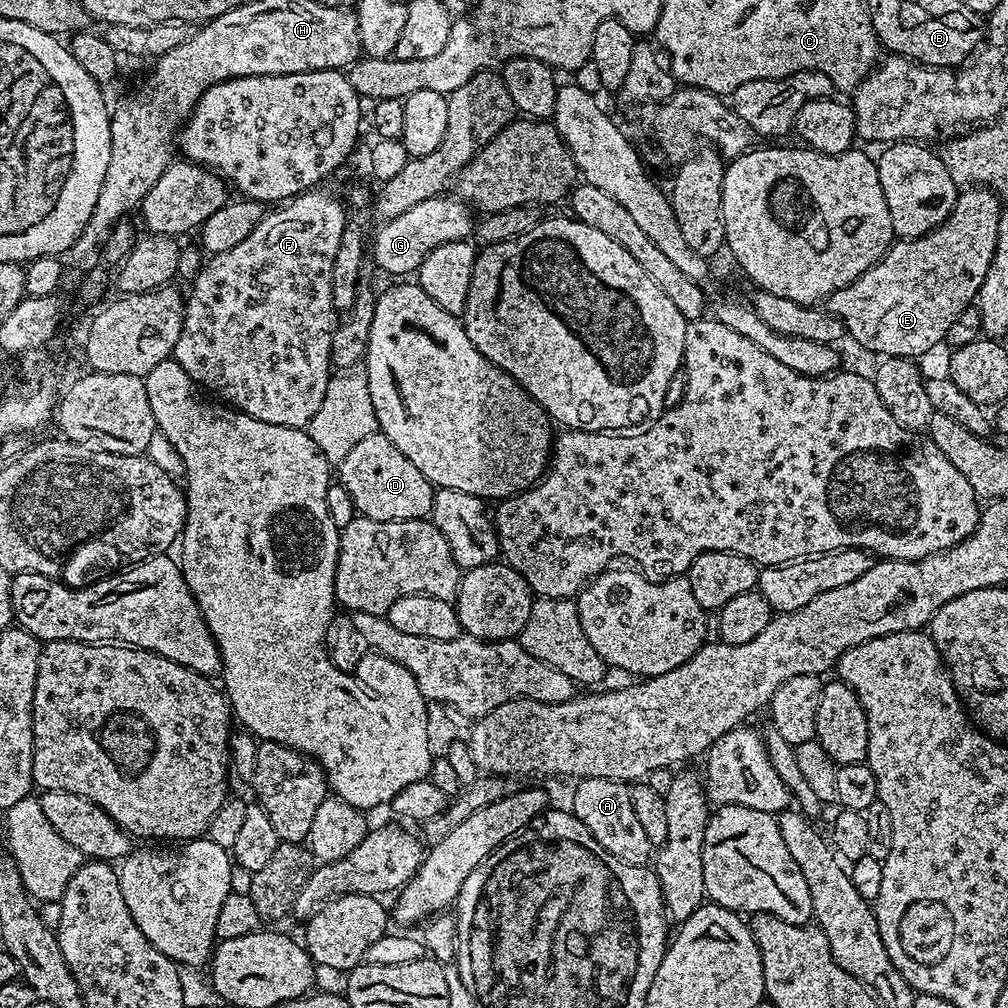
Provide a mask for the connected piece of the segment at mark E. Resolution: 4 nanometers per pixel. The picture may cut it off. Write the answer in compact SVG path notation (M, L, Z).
M965 187L957 195L954 210L945 224L913 240L897 239L879 262L867 268L857 280L829 294L826 298L827 311L842 321L849 337L853 336L866 351L877 352L880 358L920 358L935 344L943 345L958 314L962 314L962 310L966 310L979 297L998 242L1001 207L1001 197L991 188Z

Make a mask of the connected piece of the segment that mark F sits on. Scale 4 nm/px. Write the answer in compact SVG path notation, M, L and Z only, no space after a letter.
M317 186L292 197L290 202L277 207L280 208L277 212L269 211L265 214L258 222L258 226L254 226L254 230L246 234L246 238L242 238L238 246L234 246L234 250L217 252L211 258L205 259L204 267L190 284L192 294L190 292L186 298L184 325L174 353L174 359L182 366L182 370L186 370L186 374L190 374L190 378L201 389L209 393L217 392L217 394L212 394L219 397L221 401L227 402L231 407L250 414L262 422L270 422L287 428L307 429L308 424L318 414L319 407L326 398L328 381L334 375L332 331L338 323L338 311L335 308L333 295L334 258L337 257L346 215L344 215L344 208L340 205L339 198L332 192L323 192L322 189L323 187Z

